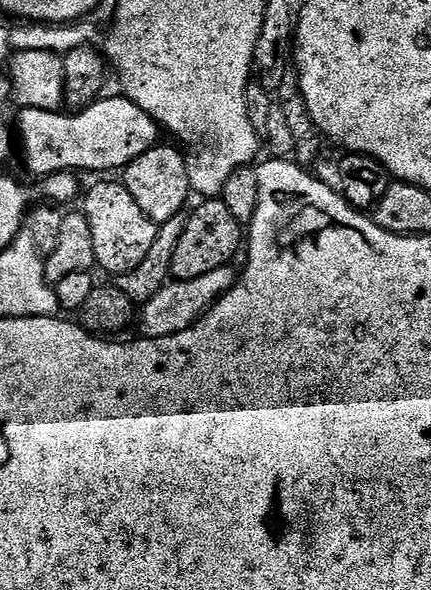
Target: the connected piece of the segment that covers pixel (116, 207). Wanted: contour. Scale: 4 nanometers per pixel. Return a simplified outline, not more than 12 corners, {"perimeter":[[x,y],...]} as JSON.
{"perimeter":[[122,181],[82,199],[96,267],[137,268],[159,226]]}

